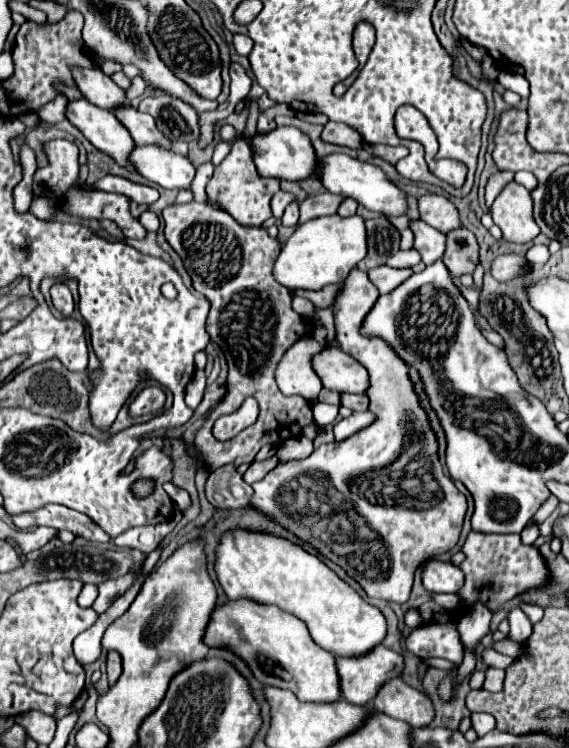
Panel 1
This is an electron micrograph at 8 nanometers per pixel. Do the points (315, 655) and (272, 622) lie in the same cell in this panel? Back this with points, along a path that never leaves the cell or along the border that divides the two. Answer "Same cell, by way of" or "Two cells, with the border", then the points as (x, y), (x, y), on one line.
Same cell, by way of (292, 640)

